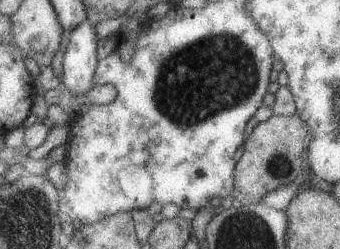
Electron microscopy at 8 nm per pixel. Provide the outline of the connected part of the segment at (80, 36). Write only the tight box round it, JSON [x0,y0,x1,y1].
[60,18,98,96]

